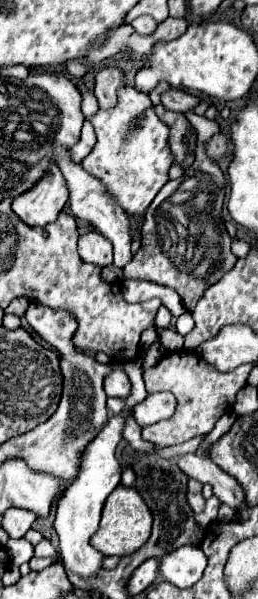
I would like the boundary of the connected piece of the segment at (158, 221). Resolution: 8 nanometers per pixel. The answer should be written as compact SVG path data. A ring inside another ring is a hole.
M187 112L185 118L197 130L197 158L181 178L167 182L147 208L141 228L141 248L133 254L131 262L125 264L123 276L165 284L177 290L187 310L193 310L203 292L219 282L221 276L233 268L237 258L231 254L231 238L221 220L225 176L205 152L205 144L219 132L219 124L205 116L197 116L195 112Z

